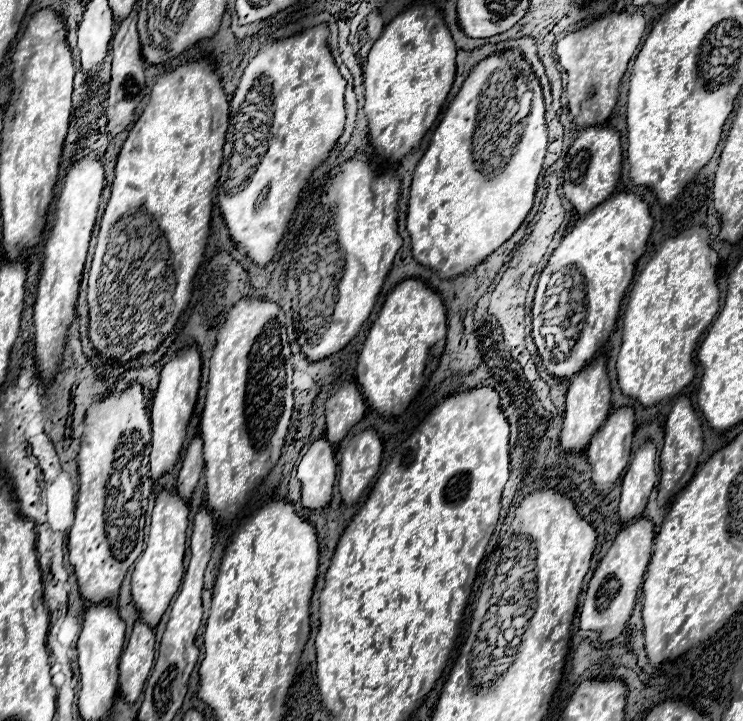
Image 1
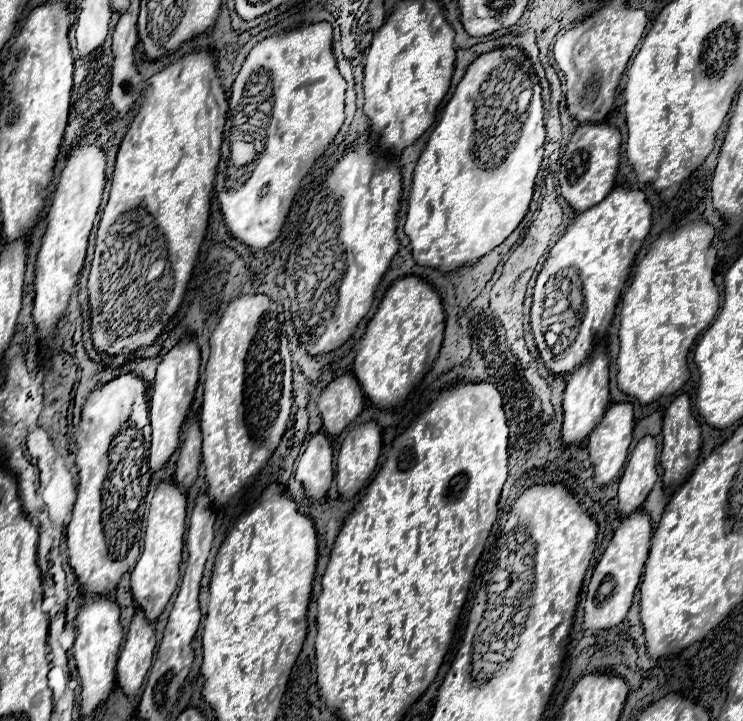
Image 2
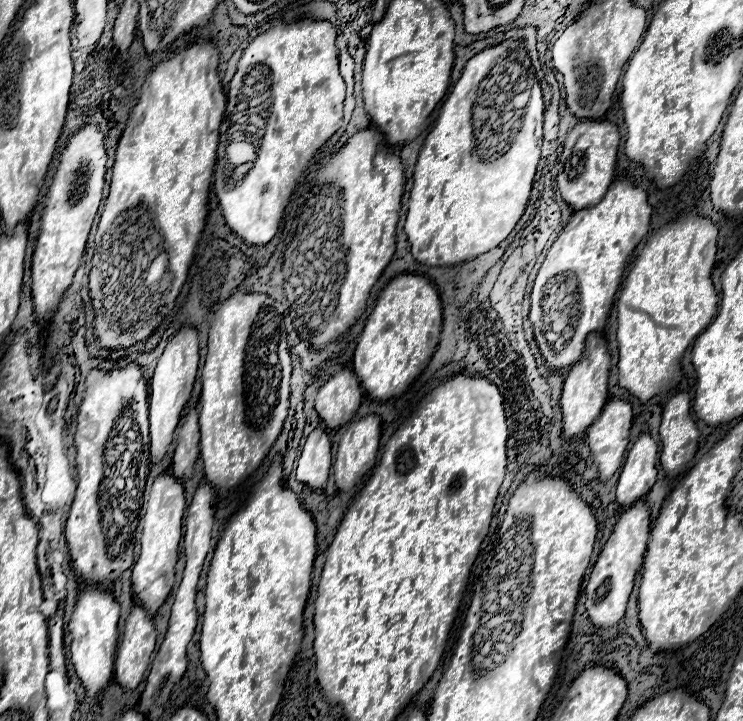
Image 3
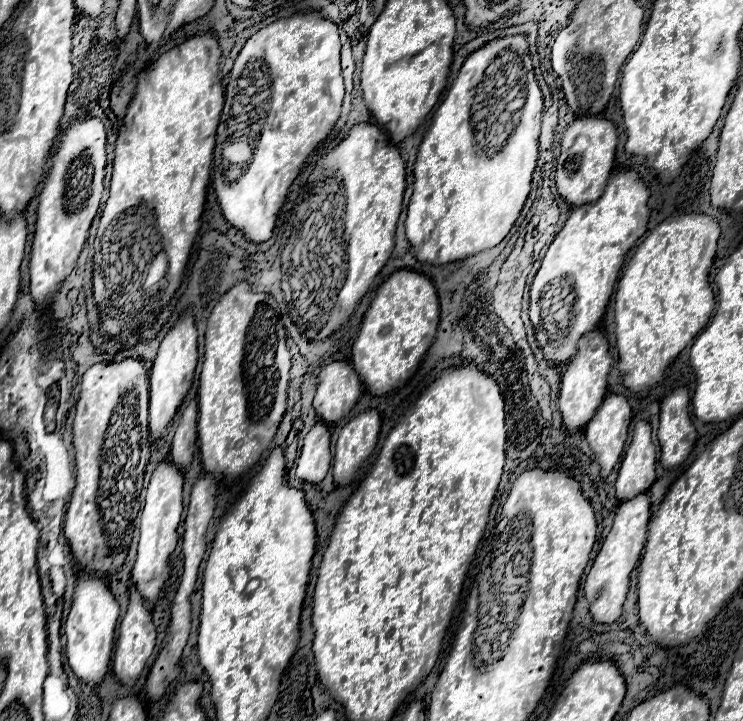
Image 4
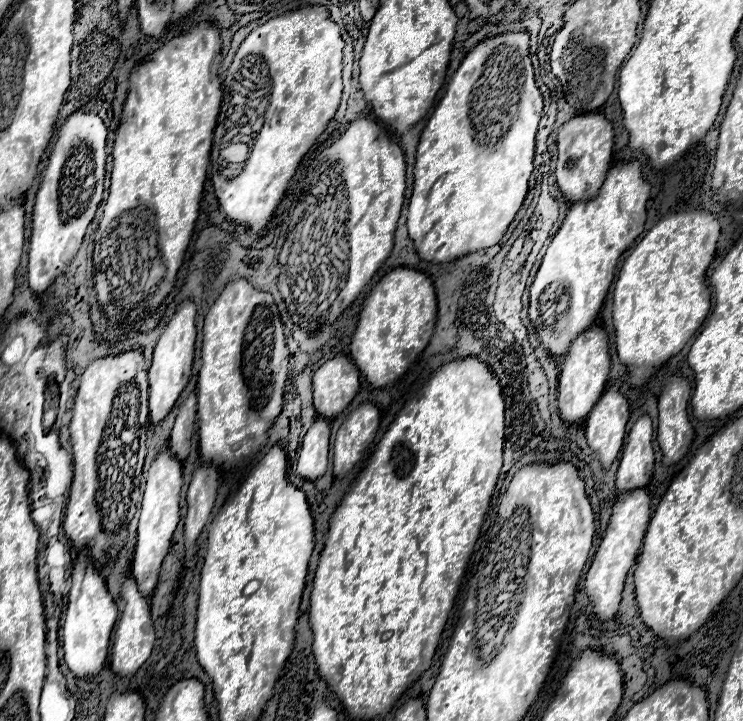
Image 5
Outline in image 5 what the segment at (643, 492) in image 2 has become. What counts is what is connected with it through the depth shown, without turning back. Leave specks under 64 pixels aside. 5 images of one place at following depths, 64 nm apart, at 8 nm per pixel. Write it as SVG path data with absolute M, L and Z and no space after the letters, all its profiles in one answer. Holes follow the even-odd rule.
M640 416L628 432L628 442L622 450L616 488L620 492L646 486L652 478L654 450L652 450L652 420Z

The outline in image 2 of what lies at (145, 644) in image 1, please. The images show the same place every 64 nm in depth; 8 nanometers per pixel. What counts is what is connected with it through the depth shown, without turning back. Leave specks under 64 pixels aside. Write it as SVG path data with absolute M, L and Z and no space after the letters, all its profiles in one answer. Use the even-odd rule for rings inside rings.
M136 610L126 634L126 642L116 662L116 682L130 698L136 696L144 682L146 672L152 666L154 648L156 648L154 628L144 618L144 612Z

